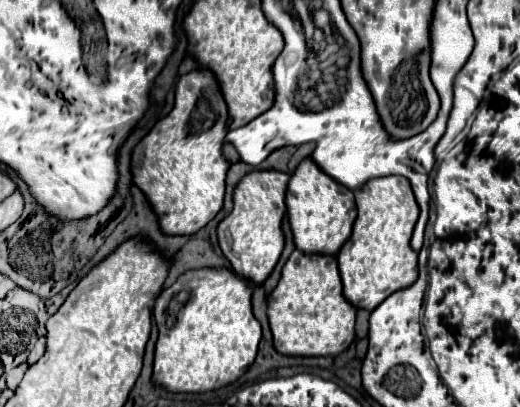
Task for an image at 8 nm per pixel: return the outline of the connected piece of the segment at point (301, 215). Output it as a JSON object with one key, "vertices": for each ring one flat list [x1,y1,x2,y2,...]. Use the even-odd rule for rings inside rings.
{"vertices":[[306,158,292,174,286,190,286,214,294,234,294,244,306,254,334,256,350,238,356,220,356,204,352,190,326,176,310,158]]}

